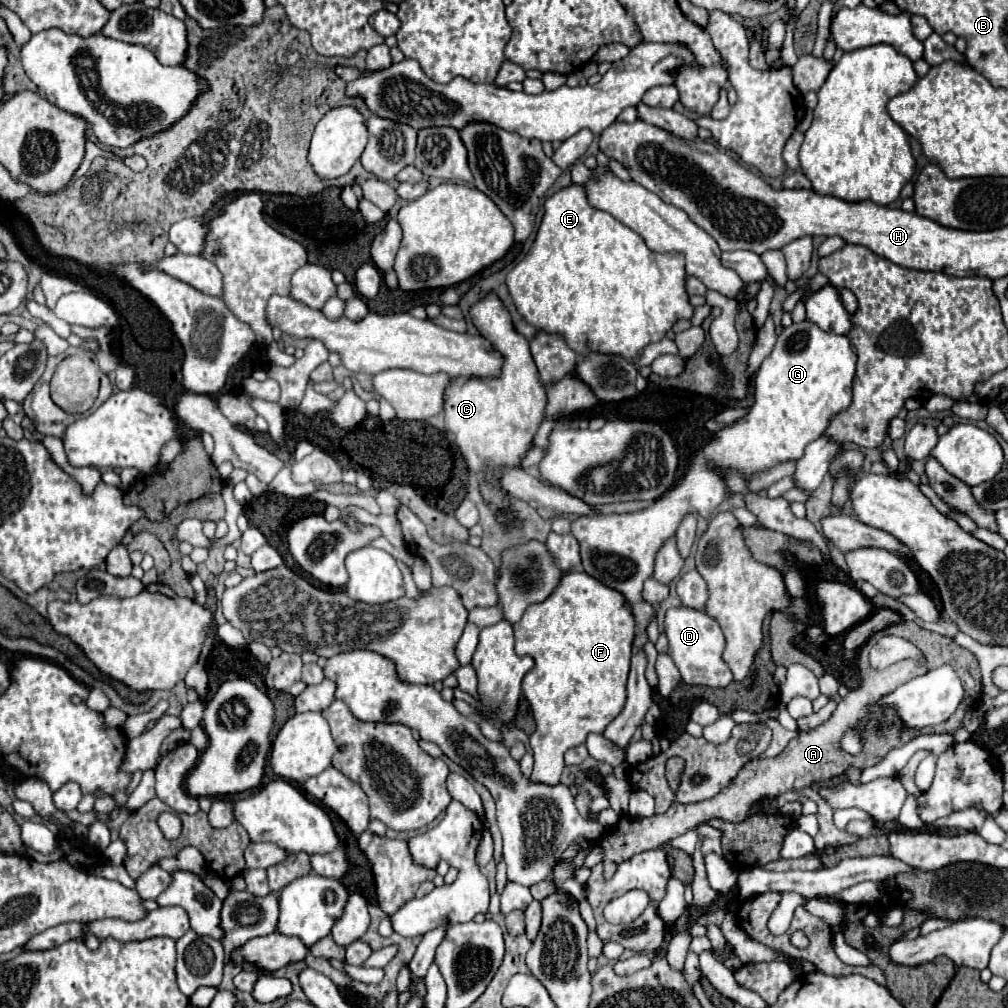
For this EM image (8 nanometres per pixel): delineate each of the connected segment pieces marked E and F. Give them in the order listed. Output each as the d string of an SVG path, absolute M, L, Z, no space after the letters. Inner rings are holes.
M571 183L545 201L545 217L537 239L527 257L507 275L507 287L525 321L547 333L561 333L575 353L601 351L635 359L649 343L661 341L677 321L693 317L695 307L685 293L685 277L685 257L681 253L653 253L627 225L601 209L593 209L585 189Z
M567 571L565 577L561 577L561 585L557 585L557 593L541 601L541 605L531 605L525 611L525 617L515 625L515 653L535 659L535 667L523 679L523 693L531 703L537 723L529 743L535 755L531 781L557 785L563 771L563 753L569 747L585 743L589 733L603 733L621 713L625 705L625 683L633 637L635 621L625 597L615 589L601 585L601 581L589 577L585 571Z

